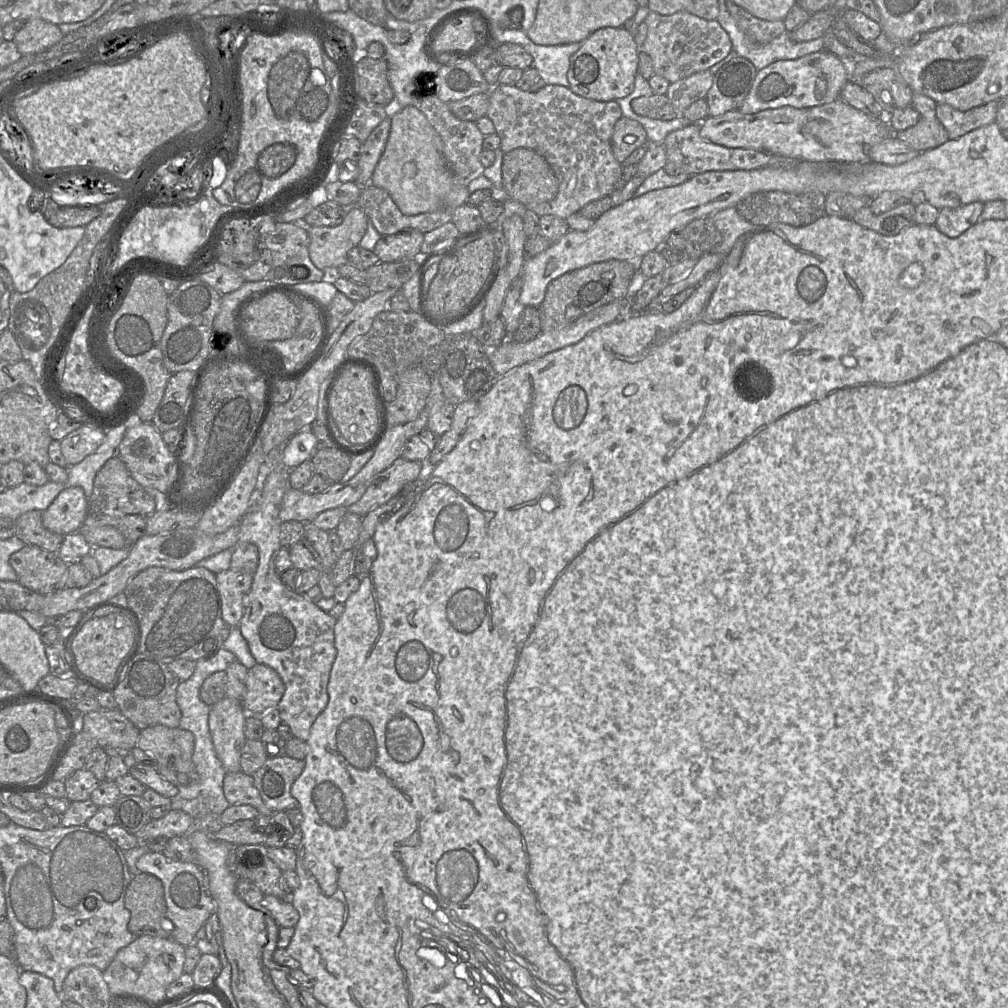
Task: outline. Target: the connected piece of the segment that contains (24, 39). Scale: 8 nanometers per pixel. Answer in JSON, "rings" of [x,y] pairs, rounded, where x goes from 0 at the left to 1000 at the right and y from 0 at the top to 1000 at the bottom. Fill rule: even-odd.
{"rings":[[[31,19],[25,22],[13,41],[24,56],[47,50],[57,44],[63,36],[58,25],[42,19]]]}

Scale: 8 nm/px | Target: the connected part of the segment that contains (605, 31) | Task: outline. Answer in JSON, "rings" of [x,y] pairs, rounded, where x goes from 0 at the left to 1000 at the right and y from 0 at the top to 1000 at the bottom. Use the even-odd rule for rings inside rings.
{"rings":[[[601,27],[586,34],[565,59],[563,72],[565,89],[576,96],[603,101],[623,95],[629,89],[634,53],[626,33],[617,27]]]}

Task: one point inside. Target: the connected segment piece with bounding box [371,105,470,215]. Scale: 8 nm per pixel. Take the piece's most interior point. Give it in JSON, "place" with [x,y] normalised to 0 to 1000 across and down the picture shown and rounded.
{"place":[410,169]}

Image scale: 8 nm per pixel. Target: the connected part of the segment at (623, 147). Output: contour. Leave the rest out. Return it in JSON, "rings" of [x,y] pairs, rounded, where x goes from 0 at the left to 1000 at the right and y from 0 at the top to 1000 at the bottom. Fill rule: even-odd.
{"rings":[[[617,115],[610,122],[606,136],[606,147],[614,162],[618,162],[630,148],[642,141],[642,132],[631,119]]]}

